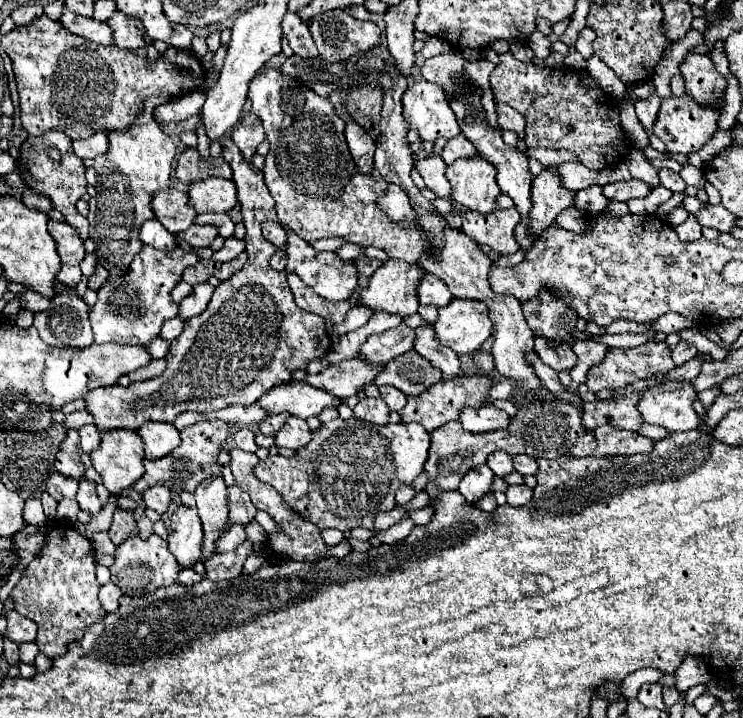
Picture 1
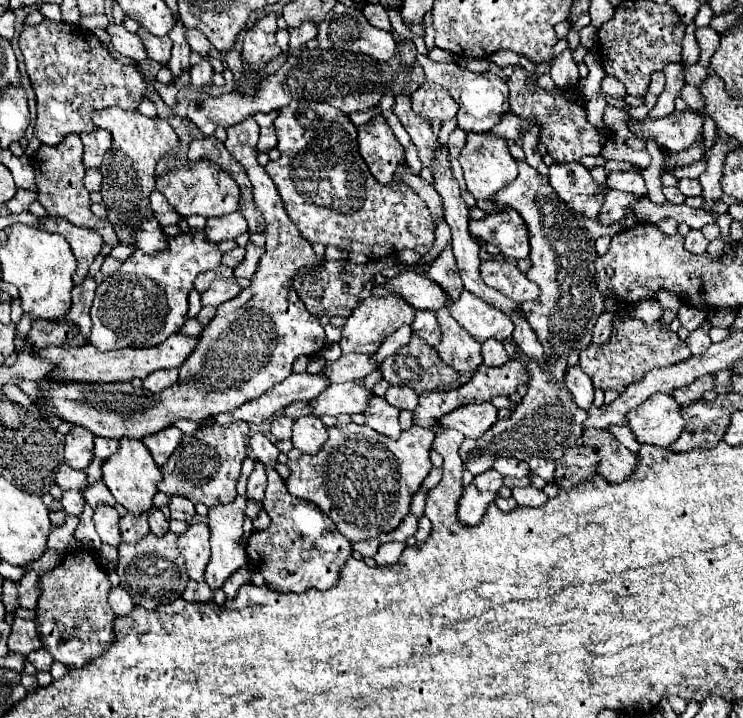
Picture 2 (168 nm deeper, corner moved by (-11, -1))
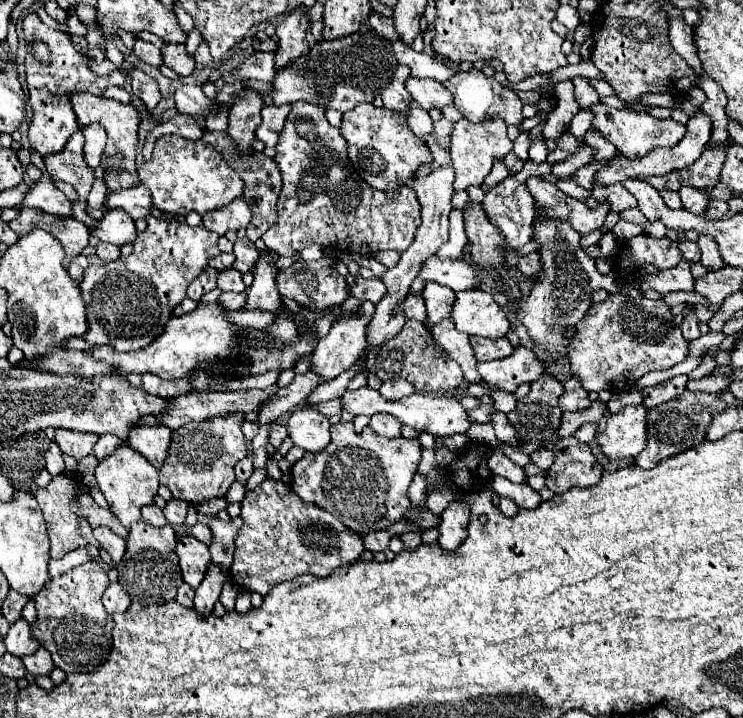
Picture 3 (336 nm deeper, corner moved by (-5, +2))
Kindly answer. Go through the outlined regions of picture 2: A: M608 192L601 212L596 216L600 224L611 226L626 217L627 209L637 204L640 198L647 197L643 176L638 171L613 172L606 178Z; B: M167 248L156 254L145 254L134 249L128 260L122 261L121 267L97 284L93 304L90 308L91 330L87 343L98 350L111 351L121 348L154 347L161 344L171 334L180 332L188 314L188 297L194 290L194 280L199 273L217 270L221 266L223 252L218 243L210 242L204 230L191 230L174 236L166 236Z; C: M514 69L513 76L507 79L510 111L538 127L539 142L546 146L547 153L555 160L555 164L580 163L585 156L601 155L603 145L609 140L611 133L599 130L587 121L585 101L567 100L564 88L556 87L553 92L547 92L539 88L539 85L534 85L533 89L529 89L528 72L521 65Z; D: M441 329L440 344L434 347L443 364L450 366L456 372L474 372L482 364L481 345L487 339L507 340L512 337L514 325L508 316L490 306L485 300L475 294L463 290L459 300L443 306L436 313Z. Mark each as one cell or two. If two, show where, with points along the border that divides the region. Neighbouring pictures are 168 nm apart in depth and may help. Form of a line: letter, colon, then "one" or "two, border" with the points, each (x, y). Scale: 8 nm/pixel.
A: two, border (610, 189), (630, 192), (639, 199)
B: one
C: one
D: two, border (448, 306), (450, 315), (480, 342)

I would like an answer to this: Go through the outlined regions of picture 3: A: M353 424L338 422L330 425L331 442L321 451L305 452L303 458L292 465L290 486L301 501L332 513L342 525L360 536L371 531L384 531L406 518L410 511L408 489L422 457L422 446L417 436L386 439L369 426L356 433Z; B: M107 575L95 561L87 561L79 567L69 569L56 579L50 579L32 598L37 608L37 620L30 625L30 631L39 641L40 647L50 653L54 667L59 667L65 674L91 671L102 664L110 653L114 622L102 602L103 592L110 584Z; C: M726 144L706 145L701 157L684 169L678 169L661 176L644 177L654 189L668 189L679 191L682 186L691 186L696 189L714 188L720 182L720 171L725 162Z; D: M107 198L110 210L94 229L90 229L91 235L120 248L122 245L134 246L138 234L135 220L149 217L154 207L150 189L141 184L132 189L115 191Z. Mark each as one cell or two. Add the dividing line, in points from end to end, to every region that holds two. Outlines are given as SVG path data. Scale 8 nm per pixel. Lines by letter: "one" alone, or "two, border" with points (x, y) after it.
A: one
B: one
C: one
D: two, border (110, 209), (115, 207), (122, 208), (134, 220)

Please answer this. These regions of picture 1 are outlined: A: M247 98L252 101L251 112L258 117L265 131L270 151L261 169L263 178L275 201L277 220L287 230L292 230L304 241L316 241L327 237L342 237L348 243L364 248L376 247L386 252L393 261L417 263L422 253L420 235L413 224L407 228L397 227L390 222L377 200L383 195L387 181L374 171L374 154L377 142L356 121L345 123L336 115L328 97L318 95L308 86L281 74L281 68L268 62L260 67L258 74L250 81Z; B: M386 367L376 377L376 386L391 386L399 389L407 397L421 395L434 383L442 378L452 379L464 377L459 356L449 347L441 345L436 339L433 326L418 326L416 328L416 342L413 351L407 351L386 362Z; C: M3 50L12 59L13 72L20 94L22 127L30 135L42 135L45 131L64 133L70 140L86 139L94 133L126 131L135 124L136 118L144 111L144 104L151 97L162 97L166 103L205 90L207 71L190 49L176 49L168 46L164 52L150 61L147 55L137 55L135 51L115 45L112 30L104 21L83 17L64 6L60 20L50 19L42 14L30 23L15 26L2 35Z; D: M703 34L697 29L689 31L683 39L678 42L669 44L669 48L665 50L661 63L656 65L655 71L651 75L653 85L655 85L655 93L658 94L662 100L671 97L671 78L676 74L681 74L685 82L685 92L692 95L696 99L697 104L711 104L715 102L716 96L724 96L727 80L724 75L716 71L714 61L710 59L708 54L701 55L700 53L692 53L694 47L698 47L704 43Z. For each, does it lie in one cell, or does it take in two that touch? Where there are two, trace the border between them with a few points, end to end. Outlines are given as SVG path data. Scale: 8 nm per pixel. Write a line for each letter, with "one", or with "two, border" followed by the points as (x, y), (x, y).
A: two, border (347, 124), (344, 127), (344, 138), (355, 167), (360, 172), (368, 173), (373, 171)
B: two, border (414, 350), (435, 366), (443, 377)
C: two, border (58, 22), (74, 34), (84, 36), (91, 41), (102, 45), (114, 44)
D: two, border (691, 52), (688, 52), (683, 57), (678, 67), (679, 73)

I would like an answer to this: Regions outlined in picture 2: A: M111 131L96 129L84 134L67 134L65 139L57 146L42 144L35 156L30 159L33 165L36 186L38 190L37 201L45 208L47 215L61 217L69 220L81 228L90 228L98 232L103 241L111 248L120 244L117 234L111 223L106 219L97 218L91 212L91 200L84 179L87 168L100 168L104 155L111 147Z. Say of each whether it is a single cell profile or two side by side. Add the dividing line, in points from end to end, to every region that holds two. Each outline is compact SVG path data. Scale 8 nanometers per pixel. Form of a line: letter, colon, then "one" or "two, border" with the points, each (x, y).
A: two, border (80, 135), (83, 145), (82, 163), (85, 169)

